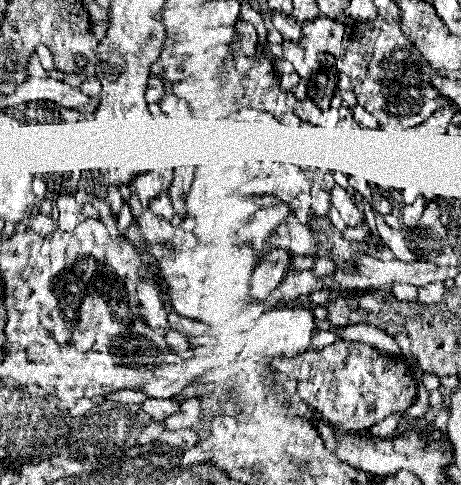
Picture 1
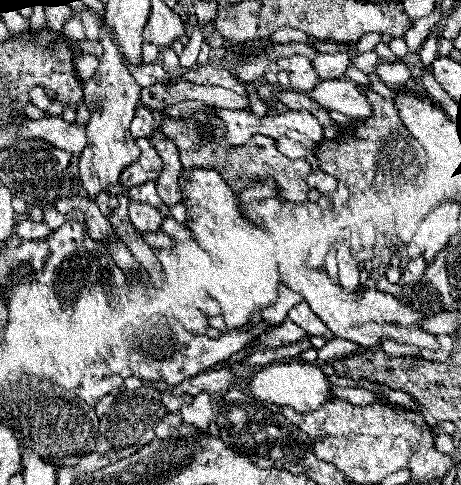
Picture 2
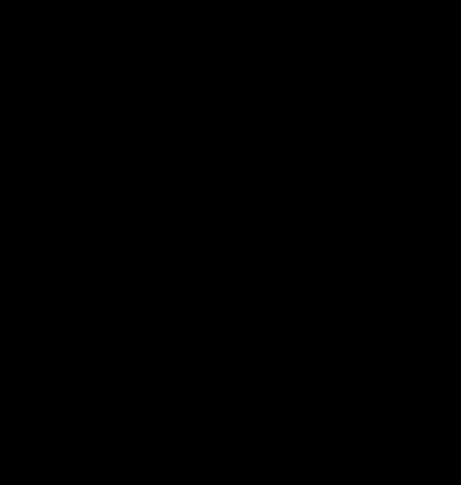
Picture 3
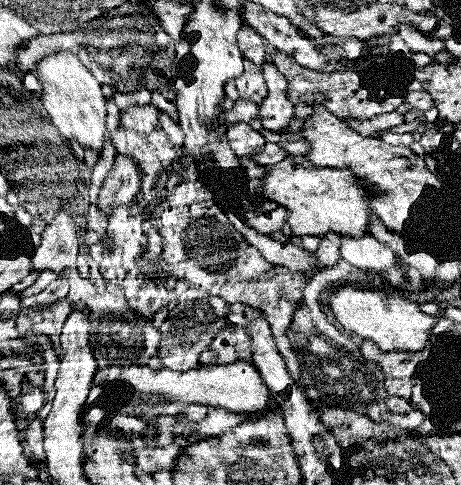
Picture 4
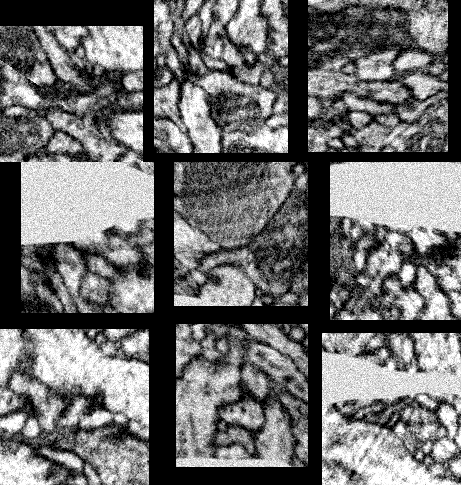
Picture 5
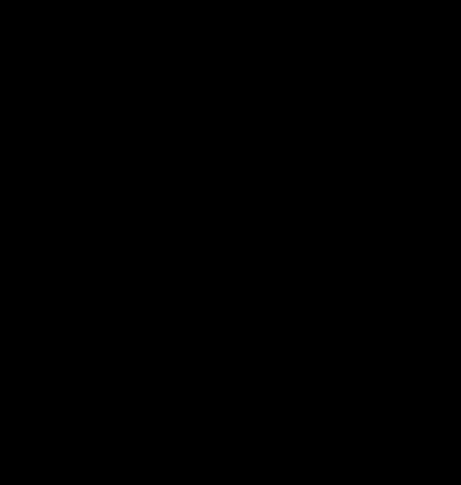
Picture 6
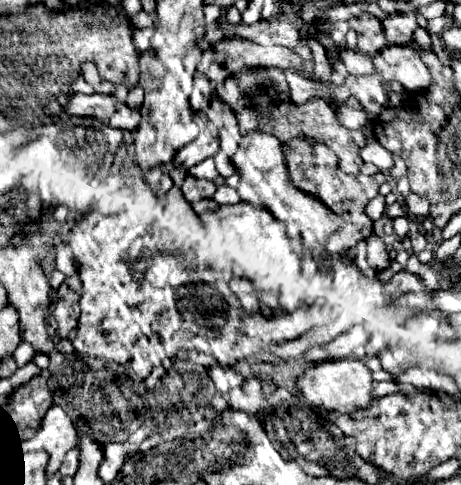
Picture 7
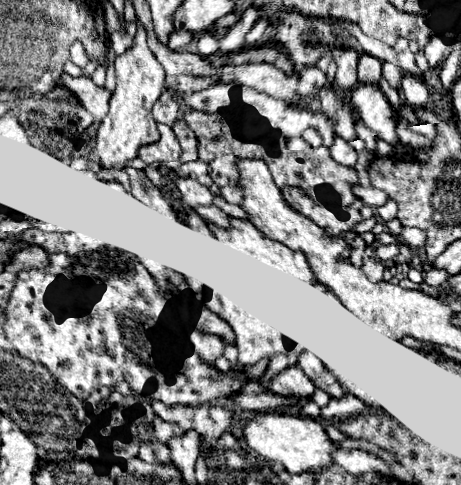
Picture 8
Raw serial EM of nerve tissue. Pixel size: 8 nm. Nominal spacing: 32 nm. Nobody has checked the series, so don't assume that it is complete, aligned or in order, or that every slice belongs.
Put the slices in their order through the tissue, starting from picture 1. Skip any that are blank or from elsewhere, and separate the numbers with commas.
1, 7, 2, 8, 4, 5

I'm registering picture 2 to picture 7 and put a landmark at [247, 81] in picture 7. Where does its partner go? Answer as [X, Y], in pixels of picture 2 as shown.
[186, 116]

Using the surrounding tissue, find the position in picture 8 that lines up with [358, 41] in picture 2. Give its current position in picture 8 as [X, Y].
[391, 47]

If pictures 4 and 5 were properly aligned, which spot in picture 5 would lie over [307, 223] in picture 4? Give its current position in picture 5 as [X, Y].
[98, 50]

